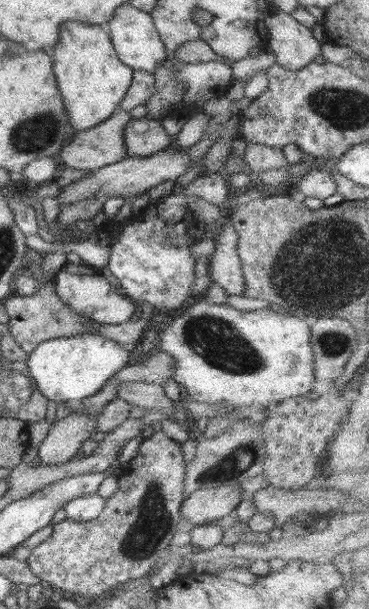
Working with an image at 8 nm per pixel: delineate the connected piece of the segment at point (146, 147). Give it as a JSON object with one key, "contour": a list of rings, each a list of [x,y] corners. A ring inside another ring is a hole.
{"contour":[[[131,118],[124,129],[124,143],[128,157],[143,158],[168,147],[172,135],[164,129],[161,120]]]}

